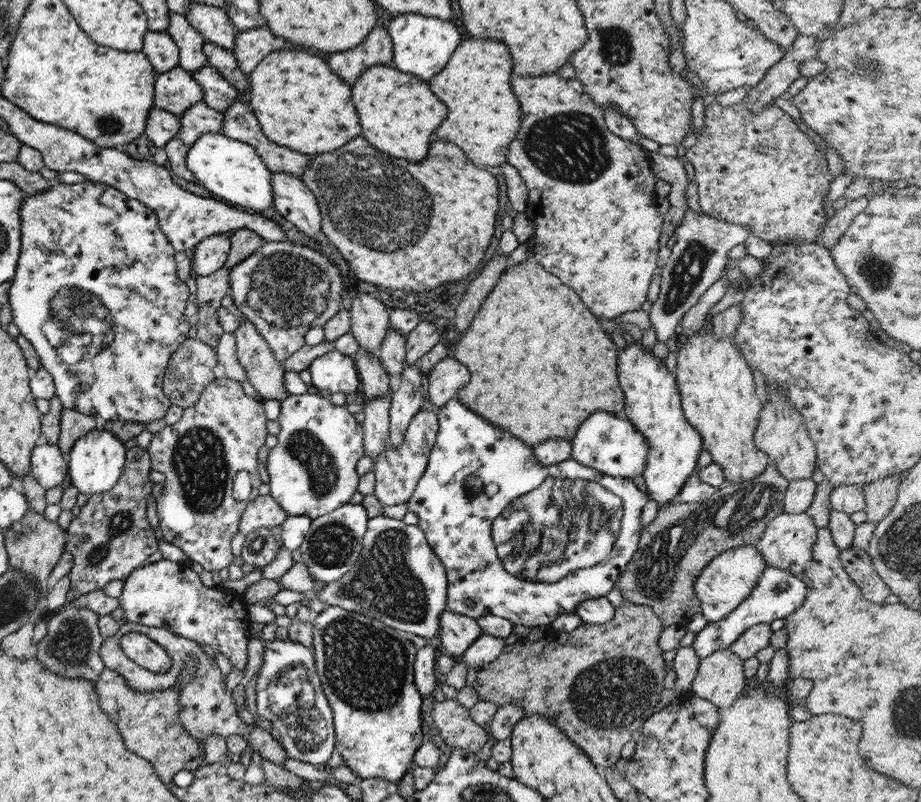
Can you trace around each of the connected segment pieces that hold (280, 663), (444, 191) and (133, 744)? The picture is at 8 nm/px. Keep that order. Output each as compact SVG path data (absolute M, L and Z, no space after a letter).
M288 639L267 641L263 664L255 683L256 714L269 720L277 729L279 742L288 758L316 767L329 760L334 749L332 712L314 670L312 649Z
M353 138L337 150L312 156L300 179L317 201L321 232L337 248L349 270L376 287L421 292L445 280L459 280L481 264L493 236L499 204L493 171L475 168L451 142L437 140L429 146L423 162L407 162L371 148L363 138Z
M104 668L94 680L94 689L101 710L116 726L124 745L139 758L144 758L161 782L169 786L171 778L179 770L192 773L205 764L198 741L186 733L179 720L177 688L139 693L127 686L123 677L115 671Z

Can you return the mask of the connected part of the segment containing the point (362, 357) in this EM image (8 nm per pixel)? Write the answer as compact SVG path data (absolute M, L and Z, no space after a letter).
M358 348L351 356L361 386L359 390L365 400L386 395L389 388L389 376L377 360L377 356Z

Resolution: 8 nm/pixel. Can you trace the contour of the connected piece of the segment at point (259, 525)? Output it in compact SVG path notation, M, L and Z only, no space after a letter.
M254 494L247 500L238 524L238 532L246 535L257 529L270 529L280 525L288 514L271 495Z

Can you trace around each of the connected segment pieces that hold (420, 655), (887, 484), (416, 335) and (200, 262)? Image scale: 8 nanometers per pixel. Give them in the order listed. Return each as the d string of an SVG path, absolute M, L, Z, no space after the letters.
M428 644L416 649L412 673L414 685L422 698L432 696L438 699L441 678L435 672L435 653L436 650Z
M905 472L898 475L889 475L868 482L869 485L862 487L862 493L866 505L866 522L878 523L896 503L898 484L904 477Z
M428 318L420 320L419 324L410 330L406 336L406 351L404 362L408 366L416 365L419 358L423 356L432 346L438 342L439 333Z
M218 234L202 238L190 252L191 268L194 276L207 276L221 268L230 249L228 234Z

